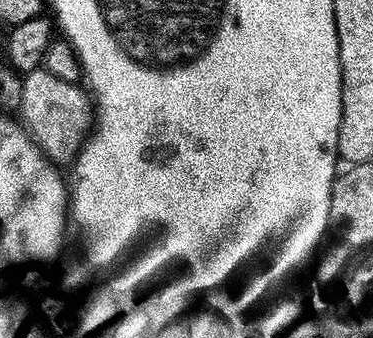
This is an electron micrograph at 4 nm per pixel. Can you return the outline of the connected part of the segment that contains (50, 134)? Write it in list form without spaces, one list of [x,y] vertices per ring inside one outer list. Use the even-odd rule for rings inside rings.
[[[38,67],[26,72],[22,78],[17,112],[25,131],[46,157],[64,165],[72,162],[88,134],[95,117],[95,106],[92,96],[80,84],[67,82],[47,68]]]

